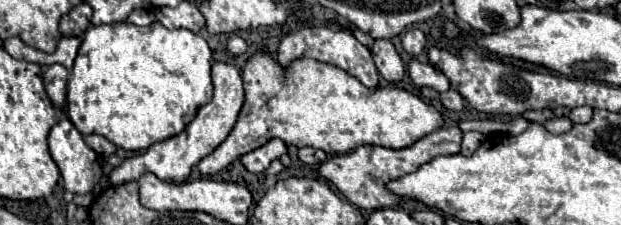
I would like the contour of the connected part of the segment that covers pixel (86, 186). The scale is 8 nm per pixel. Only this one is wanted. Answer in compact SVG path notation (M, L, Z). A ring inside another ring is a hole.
M65 118L49 132L49 152L61 170L65 190L91 194L103 176L101 158L83 142L77 128Z

